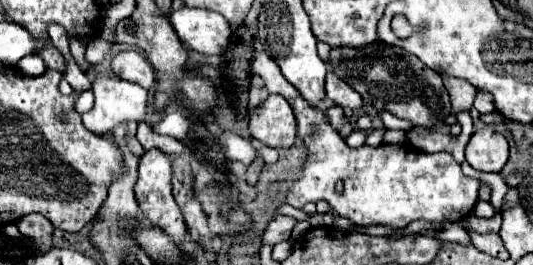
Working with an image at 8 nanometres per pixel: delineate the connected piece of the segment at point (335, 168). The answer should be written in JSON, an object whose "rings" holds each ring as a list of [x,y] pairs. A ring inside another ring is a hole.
{"rings":[[[254,53],[252,71],[264,79],[266,89],[270,93],[282,95],[292,105],[296,119],[298,119],[298,137],[302,139],[302,143],[306,147],[306,161],[302,165],[302,173],[286,195],[288,205],[302,209],[306,203],[326,201],[338,217],[346,217],[358,227],[362,227],[362,225],[388,225],[388,227],[396,227],[396,229],[404,229],[408,223],[418,221],[418,219],[440,221],[440,223],[460,221],[472,213],[472,209],[478,201],[480,181],[466,177],[450,153],[424,153],[424,151],[412,147],[410,143],[402,143],[402,145],[384,145],[382,143],[378,147],[370,147],[370,145],[350,147],[340,137],[340,133],[328,123],[326,113],[308,105],[308,101],[302,99],[300,91],[296,91],[296,87],[292,87],[292,83],[288,83],[284,79],[284,75],[280,75],[280,67],[276,65],[276,61],[272,57],[268,57],[266,53]],[[336,181],[344,183],[342,195],[338,195],[334,191]]]}

